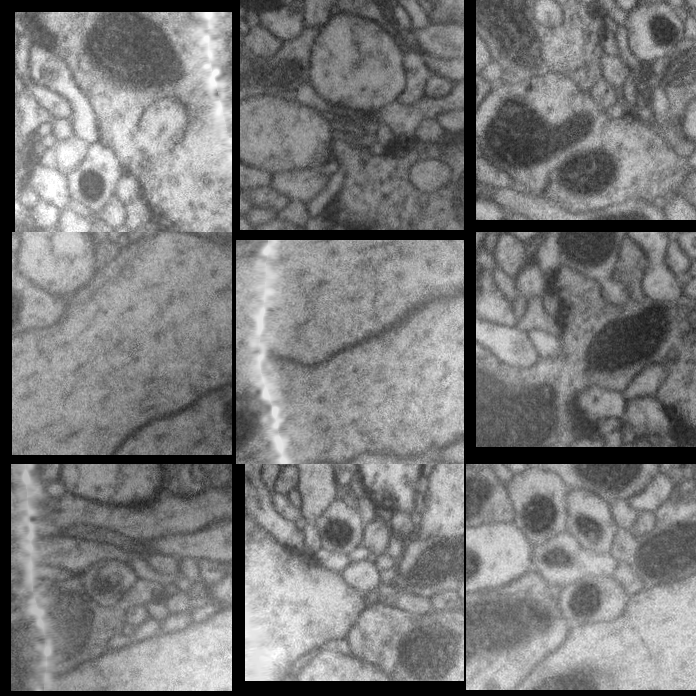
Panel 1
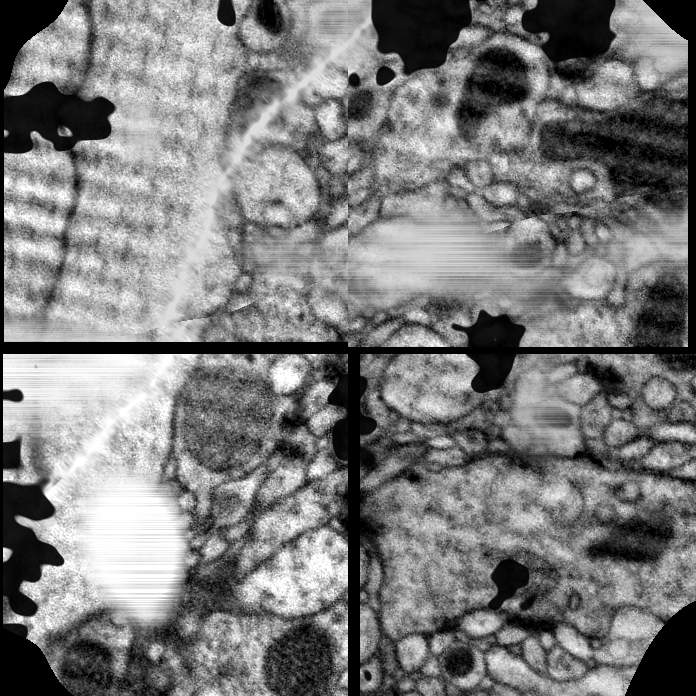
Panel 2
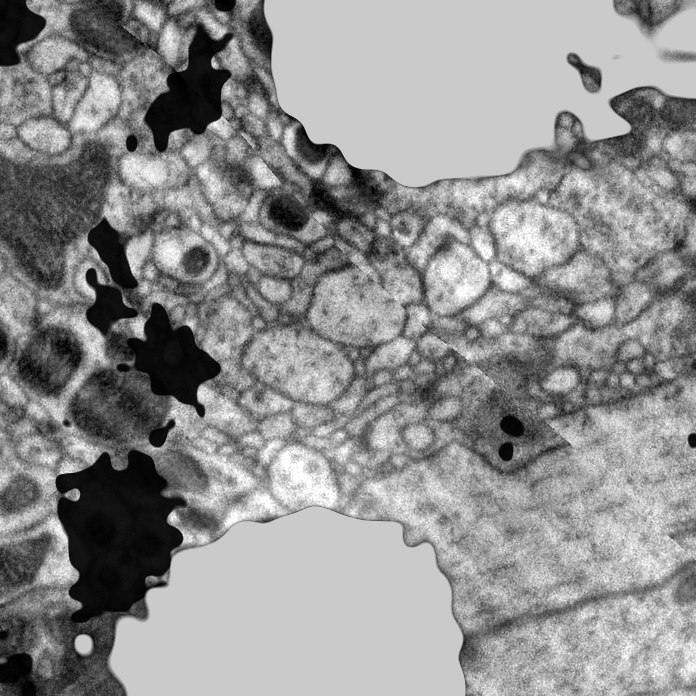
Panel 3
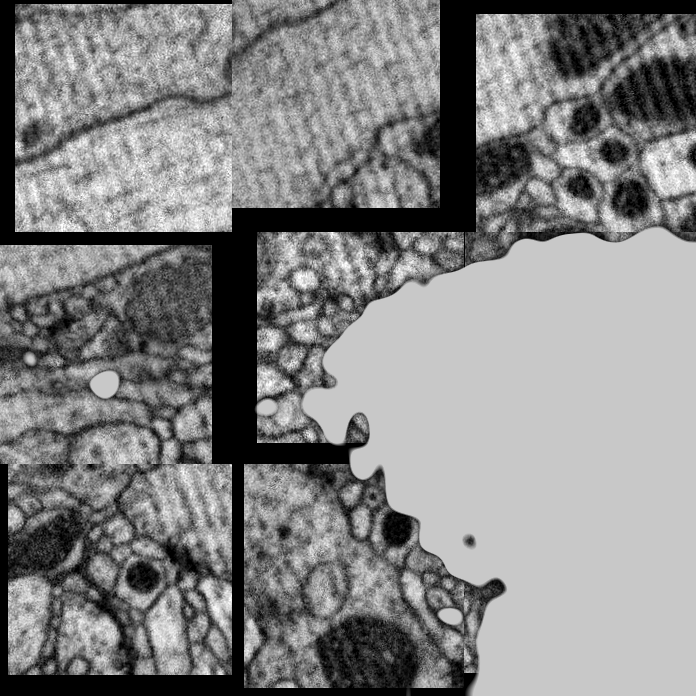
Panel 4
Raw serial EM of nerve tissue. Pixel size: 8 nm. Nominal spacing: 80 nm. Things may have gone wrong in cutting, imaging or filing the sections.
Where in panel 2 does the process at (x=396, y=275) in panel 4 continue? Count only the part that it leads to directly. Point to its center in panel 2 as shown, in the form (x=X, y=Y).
(x=336, y=244)

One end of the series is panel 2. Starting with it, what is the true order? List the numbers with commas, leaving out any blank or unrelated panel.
2, 1, 4, 3

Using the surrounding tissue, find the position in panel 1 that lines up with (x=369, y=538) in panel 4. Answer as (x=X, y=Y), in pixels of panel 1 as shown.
(x=122, y=174)

